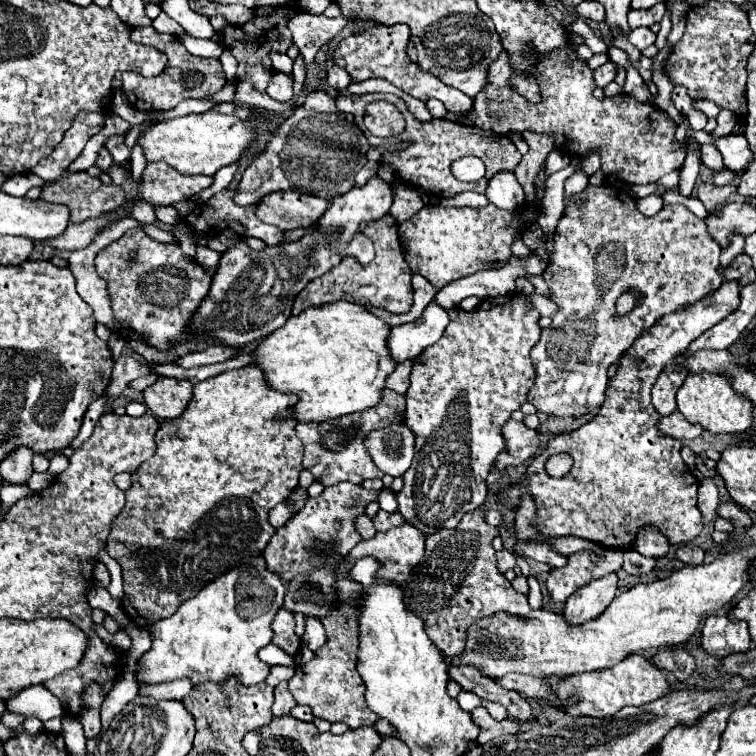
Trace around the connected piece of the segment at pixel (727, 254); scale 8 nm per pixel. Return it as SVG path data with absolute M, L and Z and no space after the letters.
M731 234L727 240L729 240L729 244L727 244L727 248L723 248L721 258L719 258L719 274L723 274L723 270L733 262L733 258L737 254L743 252L743 246L745 246L745 236L741 236L741 234Z

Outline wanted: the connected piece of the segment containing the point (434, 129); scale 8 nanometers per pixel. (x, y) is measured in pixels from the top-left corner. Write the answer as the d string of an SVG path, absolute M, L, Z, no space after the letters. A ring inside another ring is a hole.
M363 94L363 96L337 96L337 106L341 108L341 112L351 112L355 116L355 122L359 124L359 128L363 130L363 134L367 136L371 146L381 146L381 144L395 144L395 142L409 142L409 148L403 152L393 152L393 154L385 154L383 160L391 160L391 168L395 172L395 176L399 176L405 184L411 184L413 188L433 194L437 198L451 198L459 192L485 192L487 182L503 170L513 172L515 166L521 160L521 154L517 152L517 148L511 144L511 140L507 136L499 136L491 130L483 130L477 126L463 126L457 122L449 122L449 120L439 120L433 118L429 122L419 122L415 120L415 116L407 110L407 104L395 96L395 94ZM375 100L389 100L393 102L405 116L407 126L401 134L397 136L389 136L389 138L377 138L373 136L365 126L363 126L363 106ZM463 156L477 156L485 162L487 166L487 174L479 180L479 182L459 182L453 174L451 174L451 162Z

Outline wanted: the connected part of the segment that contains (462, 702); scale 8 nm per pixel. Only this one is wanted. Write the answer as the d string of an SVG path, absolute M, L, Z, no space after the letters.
M461 692L457 696L457 702L459 702L459 708L465 710L465 712L471 712L475 706L479 706L479 696L473 696L471 692Z

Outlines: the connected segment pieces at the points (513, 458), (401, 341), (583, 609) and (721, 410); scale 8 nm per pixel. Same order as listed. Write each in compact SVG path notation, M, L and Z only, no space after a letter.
M509 420L503 426L503 438L505 438L505 450L497 456L495 462L499 470L509 466L521 466L525 460L531 458L531 454L539 450L541 444L537 430L531 430L517 420Z
M437 302L429 304L421 318L417 318L411 324L403 324L391 330L389 334L389 350L397 362L409 360L419 356L427 346L435 344L441 336L443 330L449 324L447 310L439 306Z
M615 574L593 580L591 584L579 588L579 592L575 592L575 596L571 596L565 602L565 608L563 608L565 622L569 626L579 626L589 620L595 620L611 604L611 600L615 598L615 590L617 590Z
M687 376L677 392L677 408L691 424L699 424L711 434L737 434L751 428L751 406L743 396L731 392L731 384L723 376Z

